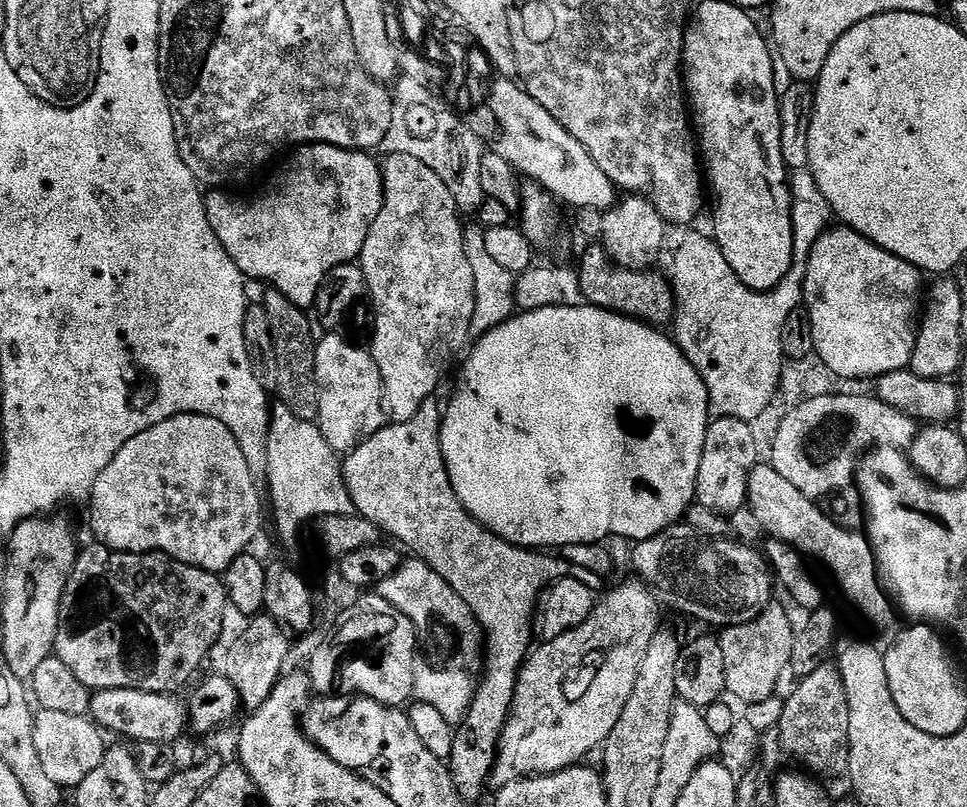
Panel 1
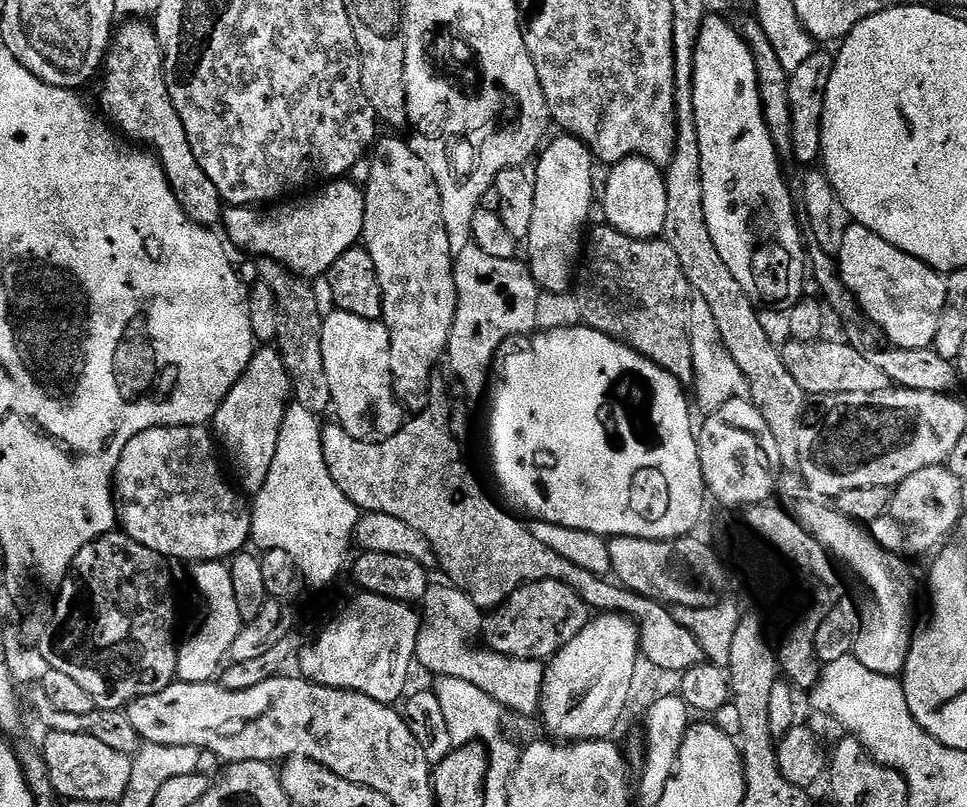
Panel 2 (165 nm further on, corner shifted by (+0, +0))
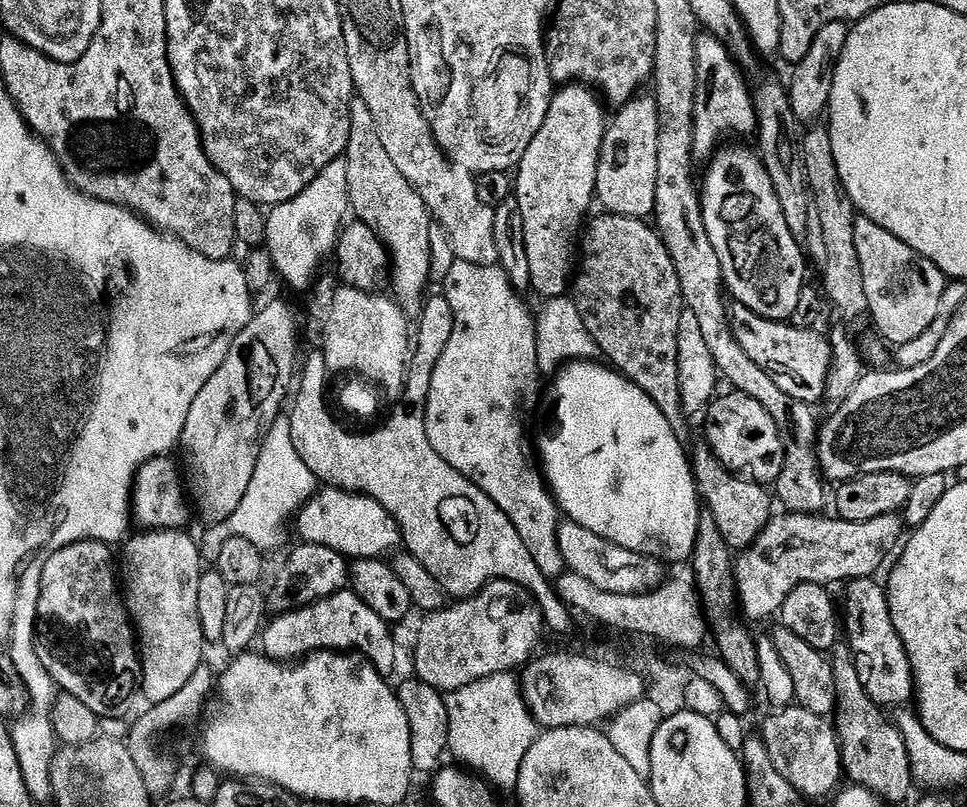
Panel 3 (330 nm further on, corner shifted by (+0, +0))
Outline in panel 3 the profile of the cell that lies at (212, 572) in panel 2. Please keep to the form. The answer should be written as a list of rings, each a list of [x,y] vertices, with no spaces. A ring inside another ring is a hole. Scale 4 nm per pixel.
[[[144,530],[139,534],[141,536],[133,535],[123,545],[125,548],[124,564],[122,560],[122,591],[124,602],[128,605],[128,614],[136,629],[140,649],[142,696],[144,692],[148,702],[157,704],[166,702],[166,698],[174,698],[174,694],[178,694],[178,690],[182,690],[182,686],[190,682],[194,670],[198,670],[198,666],[206,660],[204,656],[206,641],[198,608],[198,586],[202,573],[201,545],[195,539],[192,541],[187,536],[189,533],[184,530],[171,532]]]

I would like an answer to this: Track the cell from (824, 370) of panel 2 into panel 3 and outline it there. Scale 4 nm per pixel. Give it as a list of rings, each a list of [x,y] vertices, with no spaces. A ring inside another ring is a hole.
[[[737,303],[728,308],[728,325],[738,346],[790,398],[814,406],[825,397],[832,368],[832,345],[827,335],[819,336],[819,331],[810,328],[796,328],[790,322],[767,320]]]

